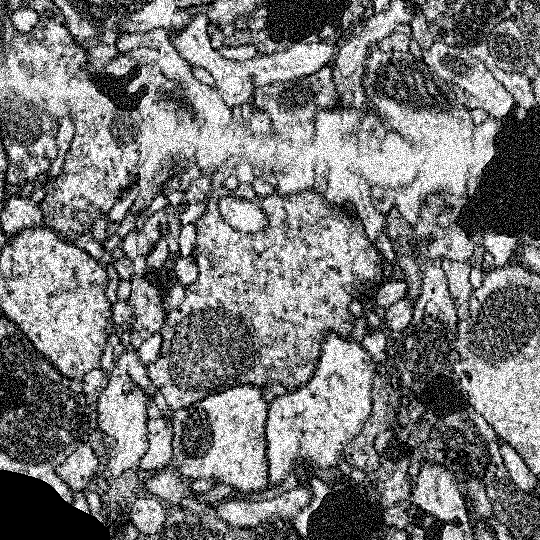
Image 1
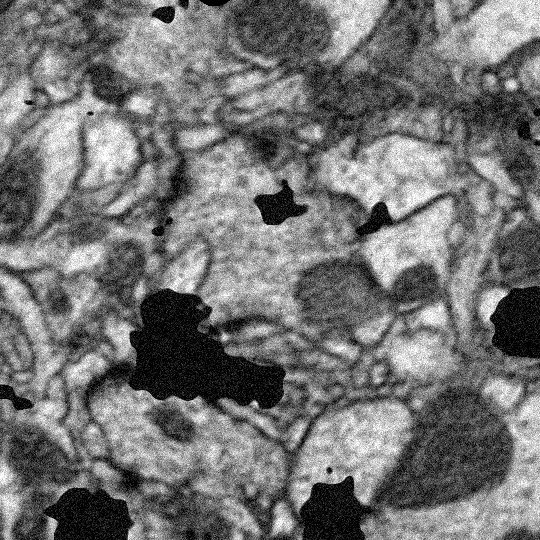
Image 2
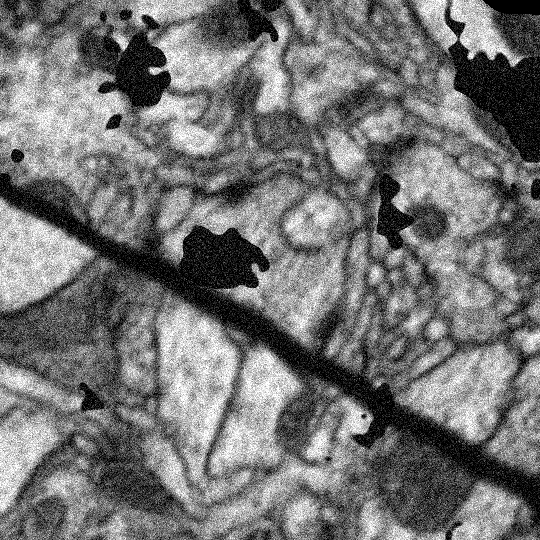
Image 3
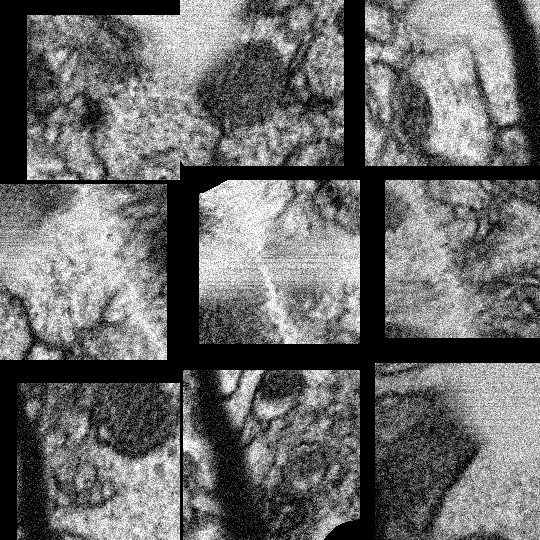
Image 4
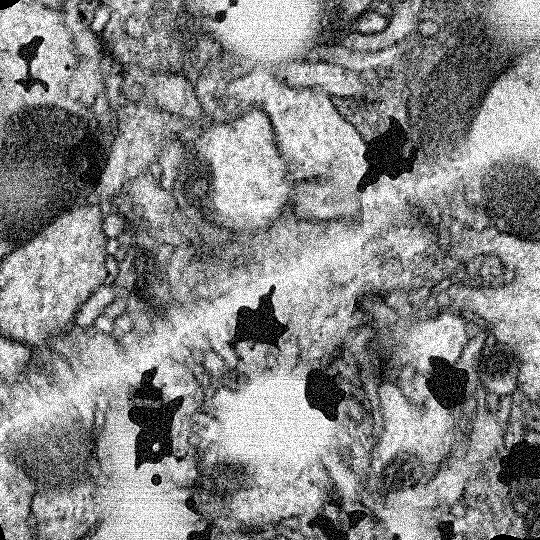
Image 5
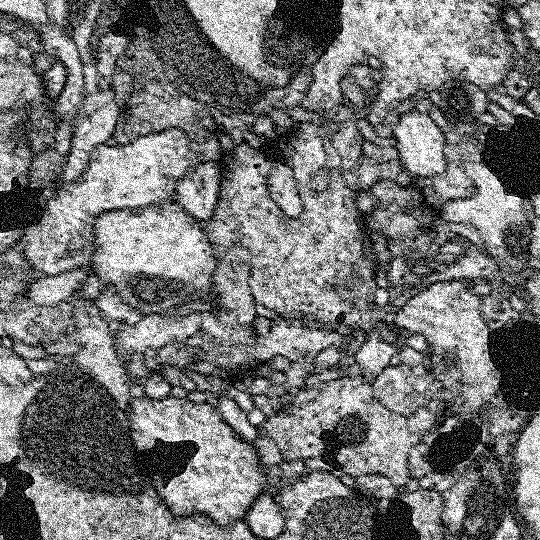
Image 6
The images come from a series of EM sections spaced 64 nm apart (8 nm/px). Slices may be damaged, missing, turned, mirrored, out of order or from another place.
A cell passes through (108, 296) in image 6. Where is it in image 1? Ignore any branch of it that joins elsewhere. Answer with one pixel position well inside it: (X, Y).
(157, 455)

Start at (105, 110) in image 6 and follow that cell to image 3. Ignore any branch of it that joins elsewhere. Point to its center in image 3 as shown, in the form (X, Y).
(162, 457)

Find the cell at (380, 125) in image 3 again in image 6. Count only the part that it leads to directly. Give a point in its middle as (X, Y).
(409, 356)

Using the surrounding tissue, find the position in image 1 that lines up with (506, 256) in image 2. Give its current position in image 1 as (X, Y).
(186, 531)

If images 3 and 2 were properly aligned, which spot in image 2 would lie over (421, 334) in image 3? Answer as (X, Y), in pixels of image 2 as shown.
(269, 413)

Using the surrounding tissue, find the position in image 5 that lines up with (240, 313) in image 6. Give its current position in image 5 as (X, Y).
(205, 282)

